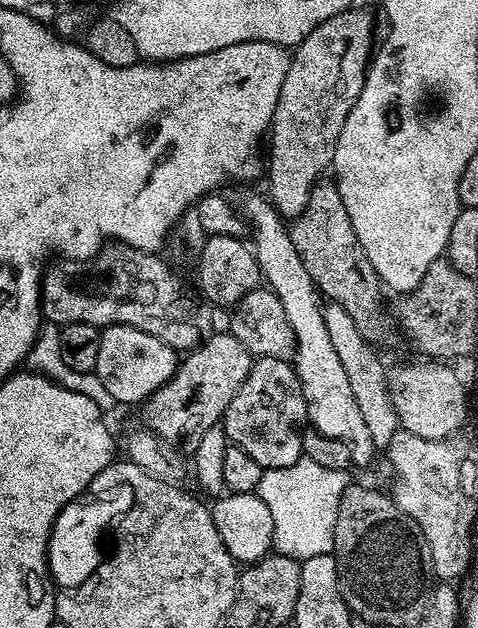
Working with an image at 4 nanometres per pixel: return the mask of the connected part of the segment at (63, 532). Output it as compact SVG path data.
M105 491L99 492L98 497L91 501L79 499L70 501L62 508L60 515L54 520L54 526L50 532L50 546L46 548L46 562L50 568L50 579L59 590L69 591L78 589L80 583L84 583L93 575L104 560L104 549L102 553L102 536L113 530L121 521L122 516L134 505L134 497L109 497Z

